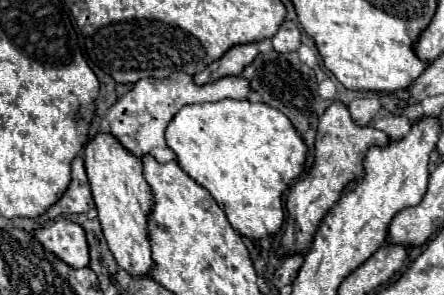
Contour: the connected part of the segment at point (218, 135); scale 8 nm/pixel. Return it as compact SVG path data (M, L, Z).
M218 100L218 102L206 102L206 104L190 104L190 106L184 106L174 118L172 122L168 124L166 128L166 142L168 146L174 150L176 154L176 162L180 164L180 168L196 182L200 184L202 188L206 188L212 198L216 200L216 204L224 210L228 222L232 224L232 228L242 234L242 236L248 236L248 238L264 238L268 234L276 234L284 222L284 212L282 212L282 194L286 190L286 186L290 186L290 182L302 172L304 168L304 162L306 162L306 144L304 140L296 134L294 126L290 124L290 120L280 112L280 110L274 110L262 102L258 104L252 104L250 100Z

